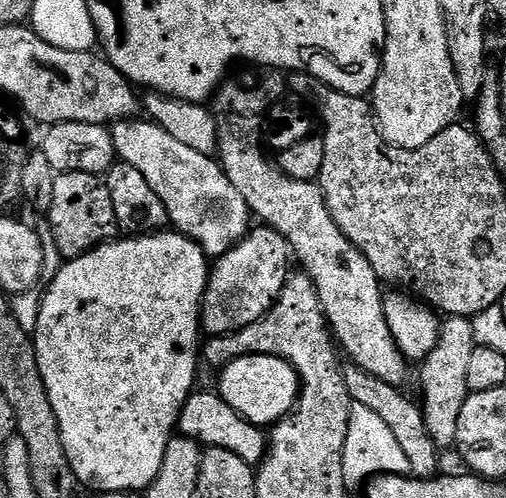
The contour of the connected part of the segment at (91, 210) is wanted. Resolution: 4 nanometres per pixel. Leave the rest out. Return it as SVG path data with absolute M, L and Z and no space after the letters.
M60 172L56 175L53 182L53 204L52 208L46 212L45 220L51 224L57 250L64 261L74 260L76 256L83 256L99 247L100 244L108 243L117 232L113 200L109 198L106 183L100 177L84 172Z

